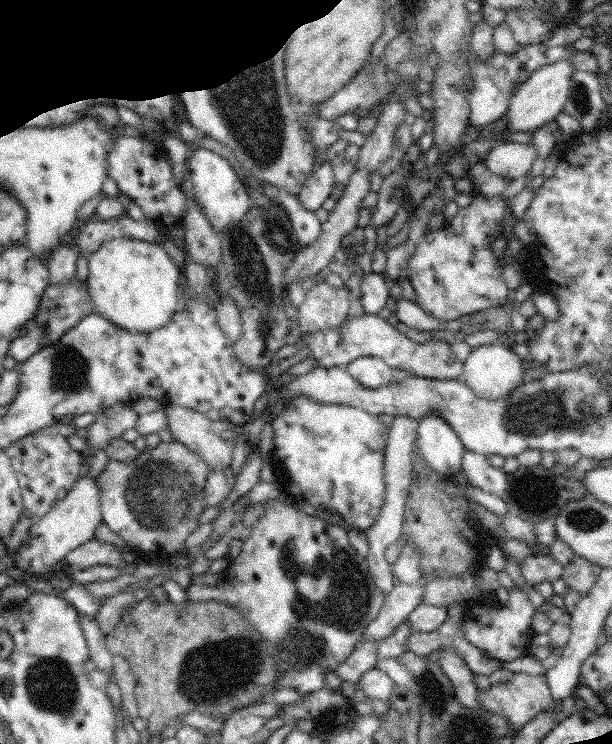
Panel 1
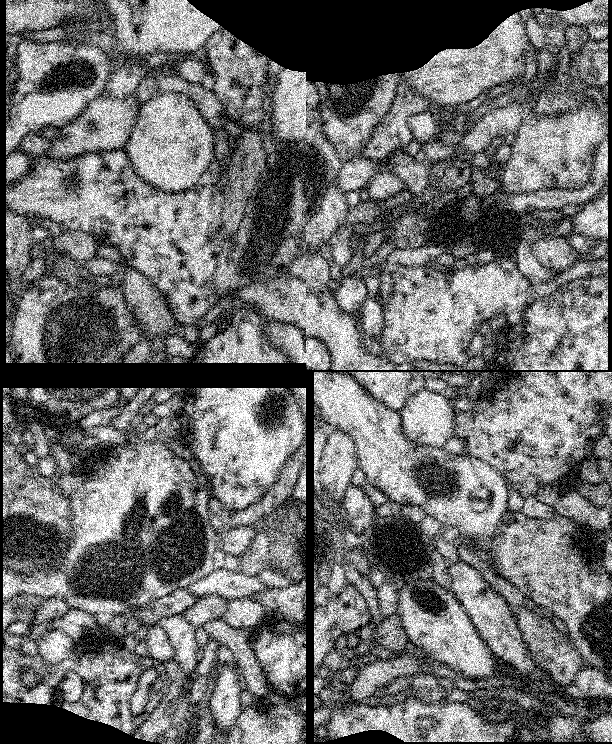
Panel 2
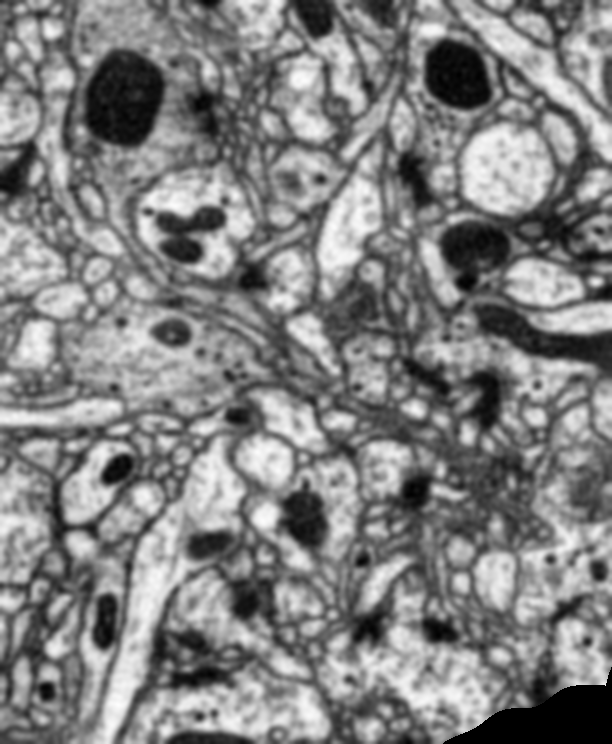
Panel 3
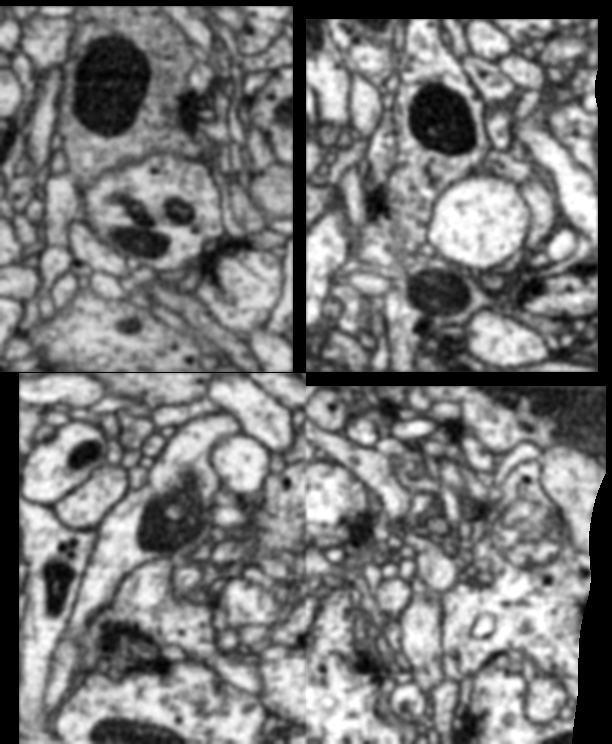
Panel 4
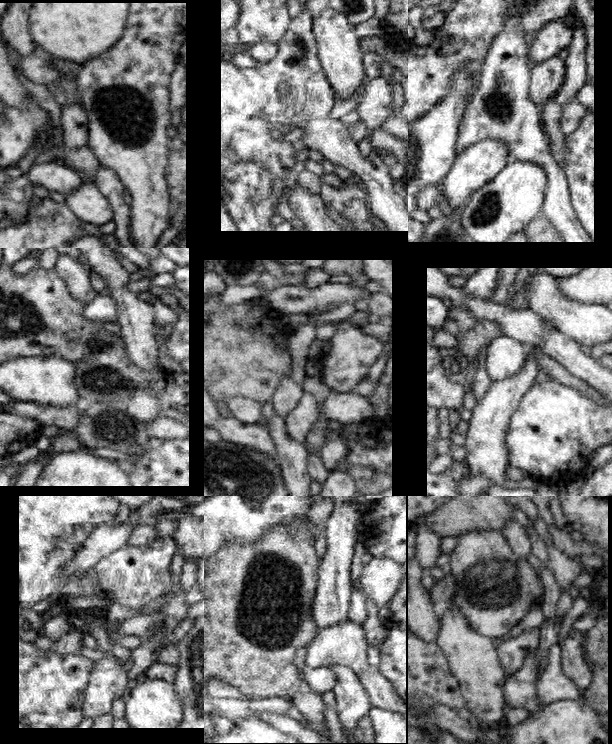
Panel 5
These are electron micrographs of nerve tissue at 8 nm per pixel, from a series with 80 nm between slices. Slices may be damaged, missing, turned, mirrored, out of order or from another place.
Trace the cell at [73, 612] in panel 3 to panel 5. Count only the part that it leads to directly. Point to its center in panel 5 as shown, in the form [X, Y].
[550, 40]

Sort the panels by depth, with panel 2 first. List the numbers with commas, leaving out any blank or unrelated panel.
2, 1, 5, 4, 3

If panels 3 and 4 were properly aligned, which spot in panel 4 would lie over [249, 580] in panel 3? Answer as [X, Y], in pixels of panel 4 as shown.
[203, 576]

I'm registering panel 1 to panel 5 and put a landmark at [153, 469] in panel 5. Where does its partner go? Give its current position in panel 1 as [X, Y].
[191, 341]

